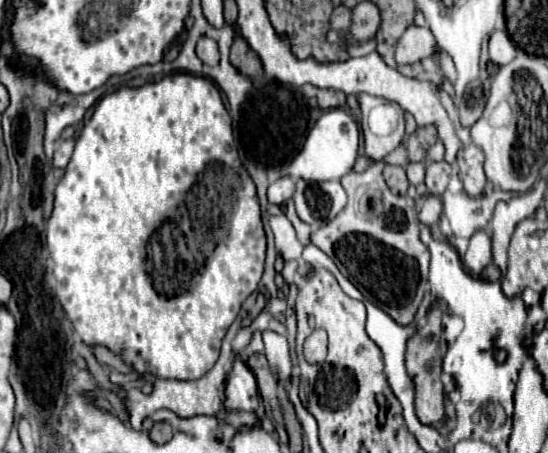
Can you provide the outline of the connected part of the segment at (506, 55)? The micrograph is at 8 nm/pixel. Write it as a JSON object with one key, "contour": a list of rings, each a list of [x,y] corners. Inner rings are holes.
{"contour":[[[495,30],[489,38],[489,58],[497,66],[505,66],[515,58],[515,46],[509,40],[507,30]]]}

